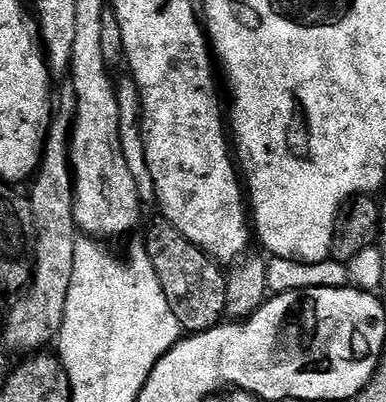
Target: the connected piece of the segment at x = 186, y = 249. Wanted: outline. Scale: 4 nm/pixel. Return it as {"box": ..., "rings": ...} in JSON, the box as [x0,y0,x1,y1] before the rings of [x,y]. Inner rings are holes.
{"box":[147,216,227,334],"rings":[[[159,216],[147,230],[147,255],[153,264],[153,272],[157,272],[157,280],[161,280],[161,292],[165,292],[165,300],[169,300],[169,308],[173,308],[173,316],[177,316],[180,327],[191,334],[200,334],[209,328],[220,325],[224,321],[227,305],[227,274],[224,267],[210,258],[193,240],[189,240],[166,218]]]}

